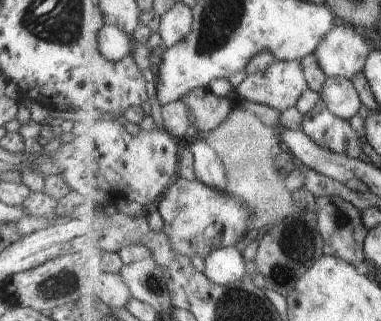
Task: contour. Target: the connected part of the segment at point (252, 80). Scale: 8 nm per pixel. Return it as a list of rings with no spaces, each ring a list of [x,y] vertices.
[[[300,59],[277,61],[264,72],[248,74],[238,87],[243,100],[270,105],[285,111],[294,106],[298,108],[298,103],[309,91],[311,84]]]

